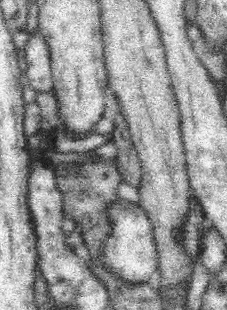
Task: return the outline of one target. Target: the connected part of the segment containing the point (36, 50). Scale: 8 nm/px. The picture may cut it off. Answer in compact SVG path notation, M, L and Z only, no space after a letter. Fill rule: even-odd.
M36 32L36 34L30 35L24 47L28 86L38 93L50 92L50 90L53 90L51 62L46 43L39 34L40 32Z

